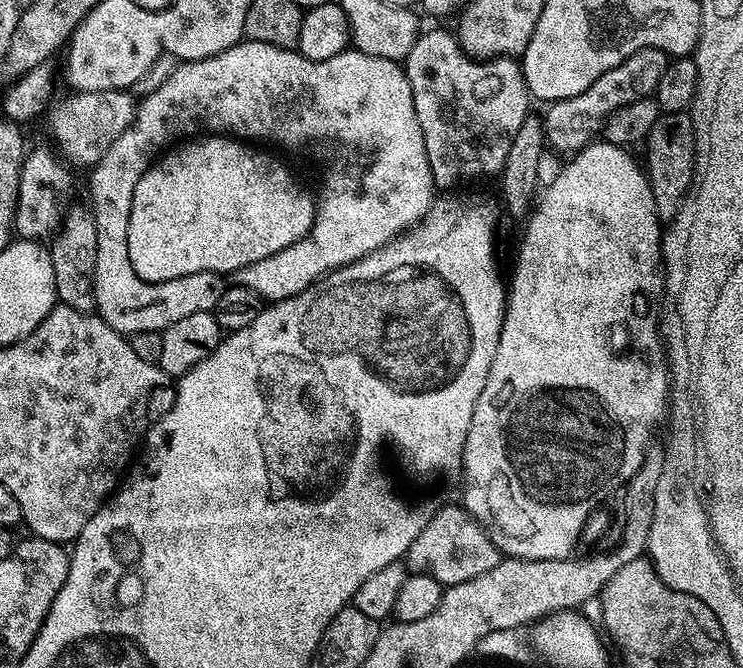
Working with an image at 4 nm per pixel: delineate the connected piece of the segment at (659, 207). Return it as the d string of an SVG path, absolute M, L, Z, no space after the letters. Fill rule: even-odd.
M670 112L661 115L660 121L650 130L646 141L648 164L646 175L654 194L654 206L661 221L671 222L694 188L696 166L696 131L688 112Z

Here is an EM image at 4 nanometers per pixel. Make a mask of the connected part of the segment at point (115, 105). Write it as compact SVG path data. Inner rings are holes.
M118 88L105 92L78 92L68 95L69 97L53 110L50 120L52 130L65 152L63 155L73 165L74 163L96 165L102 158L102 154L106 154L106 150L110 150L110 146L114 146L116 139L130 127L138 109L137 101L135 99L132 101L132 94L131 91Z

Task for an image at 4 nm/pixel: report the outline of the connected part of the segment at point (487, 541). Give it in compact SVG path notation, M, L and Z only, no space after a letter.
M449 502L436 511L426 526L422 526L422 532L410 546L406 563L413 573L433 576L438 583L451 586L470 578L478 578L478 574L486 574L486 570L494 570L501 559L502 553L485 525L471 516L467 508Z

